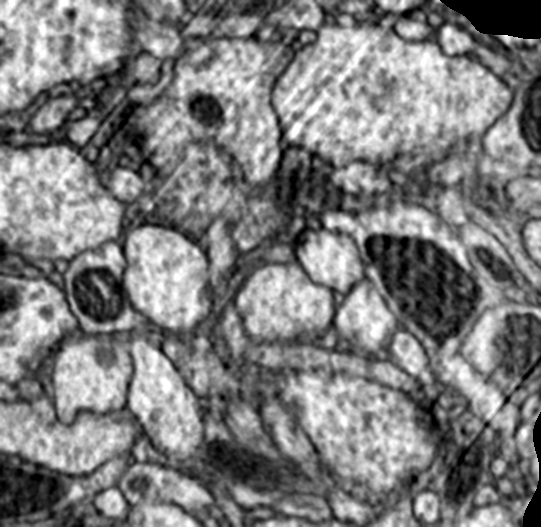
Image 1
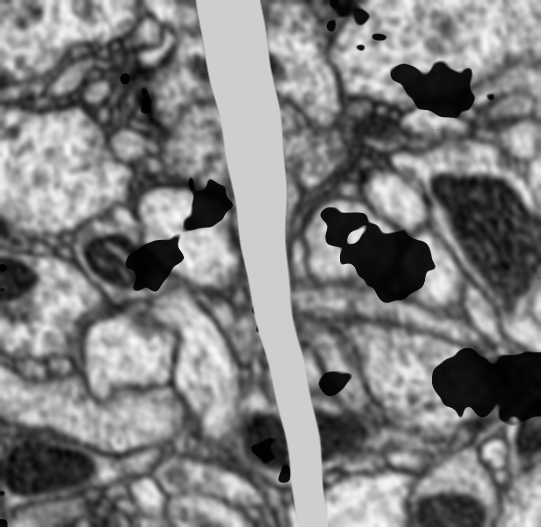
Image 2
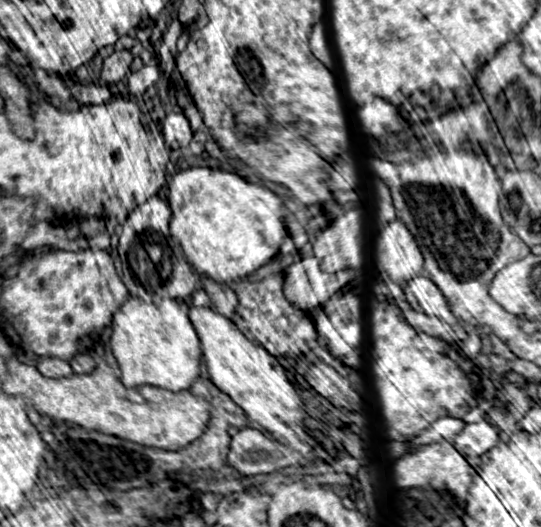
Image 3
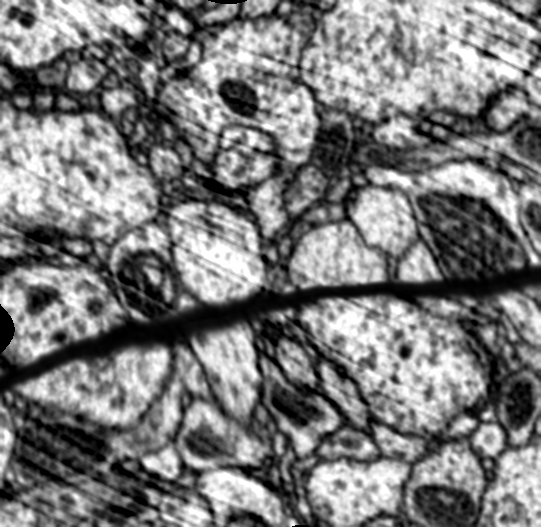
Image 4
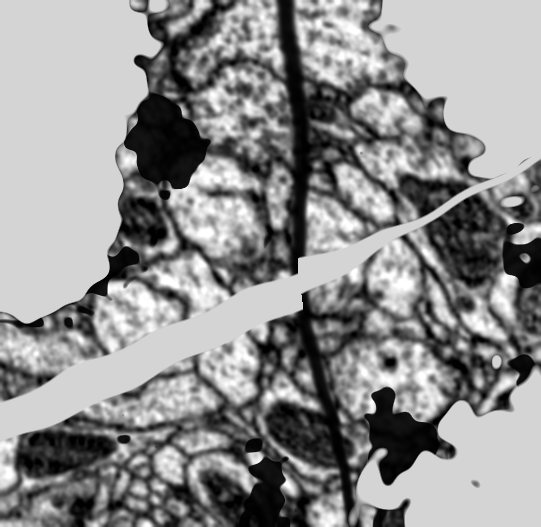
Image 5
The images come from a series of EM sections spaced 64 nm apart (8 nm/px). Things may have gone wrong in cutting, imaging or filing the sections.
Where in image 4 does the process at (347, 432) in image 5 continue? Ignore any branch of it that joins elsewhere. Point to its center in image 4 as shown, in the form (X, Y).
(305, 419)

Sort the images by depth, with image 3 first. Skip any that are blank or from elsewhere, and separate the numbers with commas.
3, 4, 1, 2, 5

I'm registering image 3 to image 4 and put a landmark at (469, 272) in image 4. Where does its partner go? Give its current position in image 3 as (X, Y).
(440, 244)

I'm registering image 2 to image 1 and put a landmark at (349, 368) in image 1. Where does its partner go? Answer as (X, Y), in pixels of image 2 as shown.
(416, 320)

